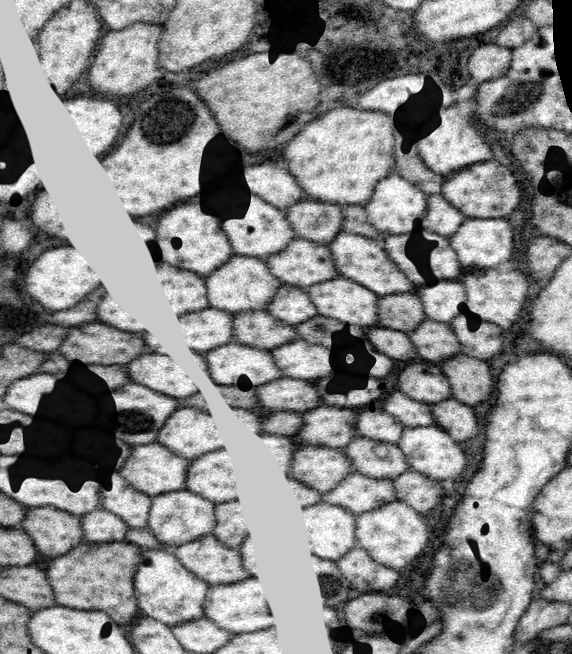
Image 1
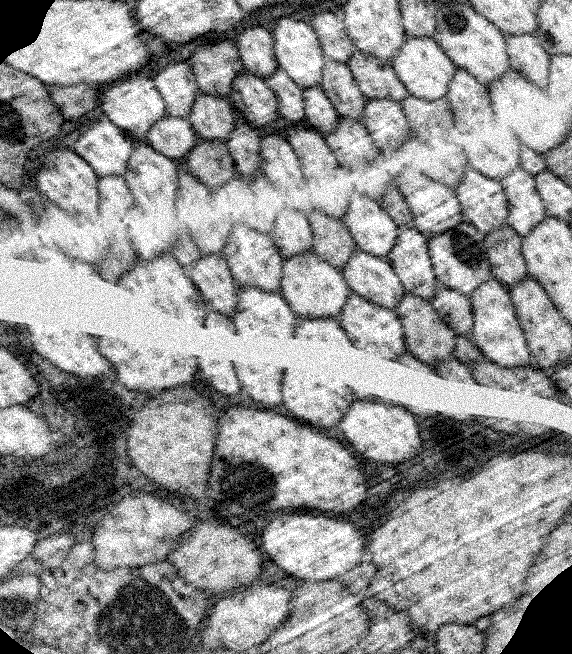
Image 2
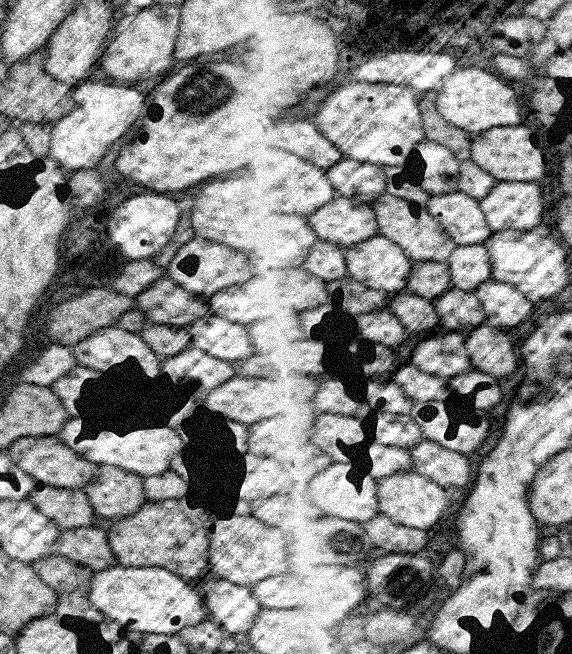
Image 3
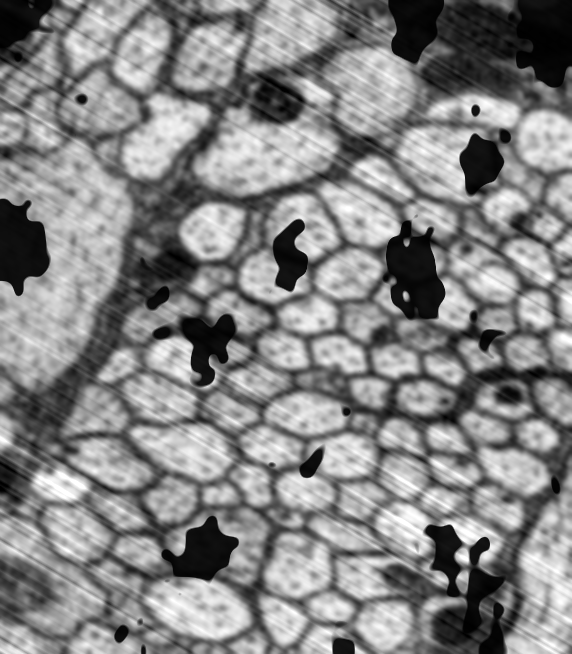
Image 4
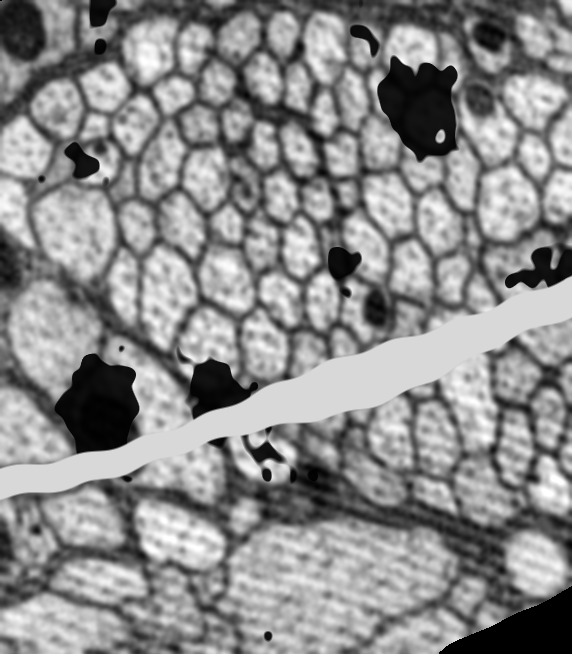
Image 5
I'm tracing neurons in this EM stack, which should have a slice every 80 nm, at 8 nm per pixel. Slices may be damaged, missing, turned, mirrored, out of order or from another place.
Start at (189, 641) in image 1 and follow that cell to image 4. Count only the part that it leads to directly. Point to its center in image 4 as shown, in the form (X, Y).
(326, 608)

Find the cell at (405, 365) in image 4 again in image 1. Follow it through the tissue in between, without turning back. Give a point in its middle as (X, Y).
(301, 360)

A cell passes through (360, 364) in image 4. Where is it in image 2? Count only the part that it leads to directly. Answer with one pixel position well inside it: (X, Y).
(372, 229)

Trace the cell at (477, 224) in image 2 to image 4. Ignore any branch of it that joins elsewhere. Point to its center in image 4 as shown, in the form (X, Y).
(262, 444)

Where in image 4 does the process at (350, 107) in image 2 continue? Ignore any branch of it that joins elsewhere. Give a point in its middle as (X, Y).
(462, 473)

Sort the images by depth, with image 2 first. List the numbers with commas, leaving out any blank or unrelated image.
2, 1, 5, 3, 4

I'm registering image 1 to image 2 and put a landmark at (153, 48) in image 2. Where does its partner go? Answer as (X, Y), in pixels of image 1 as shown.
(517, 349)

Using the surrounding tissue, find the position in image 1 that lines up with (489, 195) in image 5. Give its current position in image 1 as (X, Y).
(187, 580)

